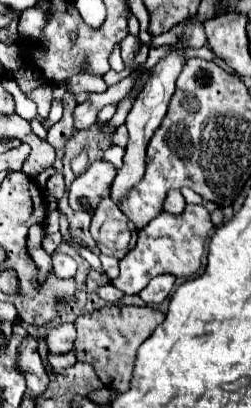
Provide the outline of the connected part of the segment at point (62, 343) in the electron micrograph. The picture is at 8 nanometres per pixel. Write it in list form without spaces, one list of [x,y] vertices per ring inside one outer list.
[[[61,323],[59,327],[51,329],[47,335],[47,347],[53,355],[63,355],[73,349],[75,343],[75,327],[73,323]]]

